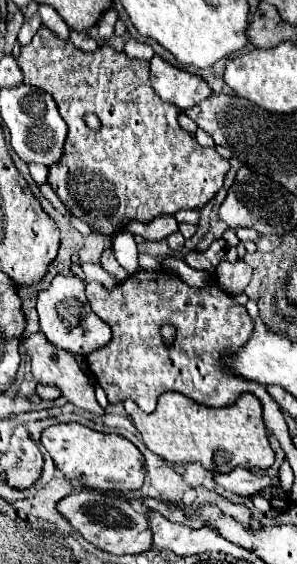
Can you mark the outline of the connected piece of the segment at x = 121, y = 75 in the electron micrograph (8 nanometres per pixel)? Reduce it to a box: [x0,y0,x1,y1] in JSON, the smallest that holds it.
[17,27,231,235]

